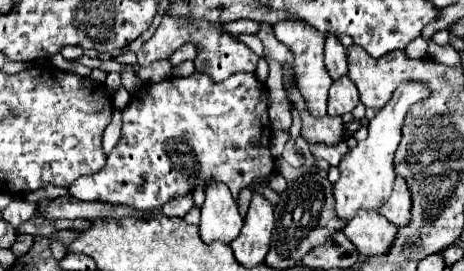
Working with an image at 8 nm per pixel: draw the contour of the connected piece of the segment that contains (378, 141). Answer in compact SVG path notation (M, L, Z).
M400 84L398 92L394 92L390 104L386 104L386 108L378 110L376 116L370 120L368 126L368 138L358 142L356 148L352 148L352 152L348 152L342 158L340 168L340 180L334 184L334 202L336 202L336 214L342 220L350 220L356 216L358 210L378 210L382 208L382 204L390 198L392 192L392 184L394 184L394 152L400 144L400 130L404 124L404 116L408 112L408 108L414 102L422 102L424 96L430 96L430 92L426 92L426 84Z

